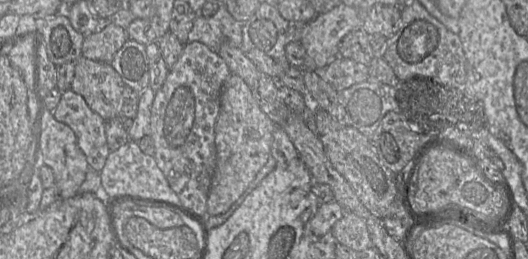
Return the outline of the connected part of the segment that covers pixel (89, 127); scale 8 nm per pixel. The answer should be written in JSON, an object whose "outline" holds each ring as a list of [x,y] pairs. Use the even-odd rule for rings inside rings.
{"outline":[[[71,89],[62,93],[52,114],[57,121],[73,130],[89,167],[100,173],[111,152],[105,134],[106,121],[89,108],[81,95]]]}

